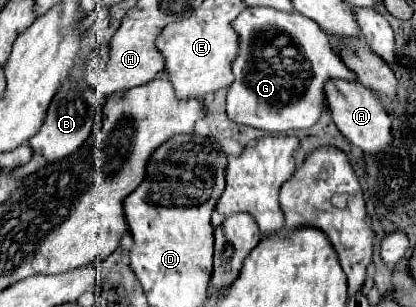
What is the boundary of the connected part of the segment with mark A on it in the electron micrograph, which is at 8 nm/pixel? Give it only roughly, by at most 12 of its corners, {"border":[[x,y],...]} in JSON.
{"border":[[326,82],[336,128],[362,152],[392,144],[392,122],[374,90]]}

